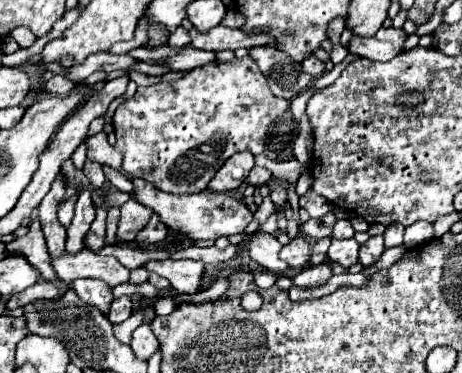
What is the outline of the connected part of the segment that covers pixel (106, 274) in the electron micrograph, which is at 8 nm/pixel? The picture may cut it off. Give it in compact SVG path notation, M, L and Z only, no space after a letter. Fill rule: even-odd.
M83 248L75 254L65 250L61 256L51 258L51 266L57 278L65 284L73 282L75 278L99 278L113 288L117 284L127 282L129 278L129 270L121 266L115 258L95 254L89 248Z

